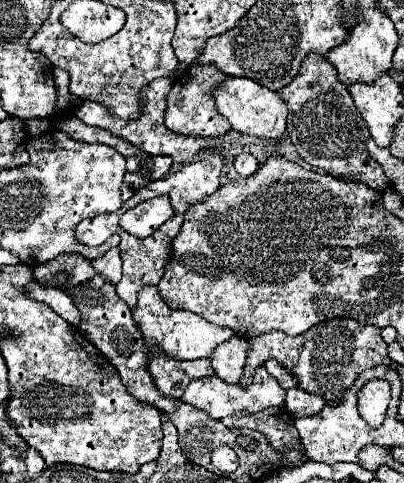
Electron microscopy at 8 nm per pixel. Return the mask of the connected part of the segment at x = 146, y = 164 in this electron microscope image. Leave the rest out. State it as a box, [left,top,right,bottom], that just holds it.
[107,133,173,201]

